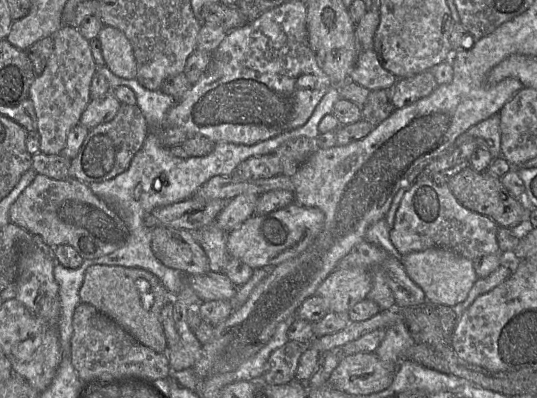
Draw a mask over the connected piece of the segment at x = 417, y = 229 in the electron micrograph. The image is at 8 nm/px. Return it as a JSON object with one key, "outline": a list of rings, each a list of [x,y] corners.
{"outline":[[[419,177],[404,193],[395,215],[394,226],[390,230],[390,240],[402,257],[411,252],[423,251],[433,247],[452,250],[470,260],[501,252],[497,243],[499,225],[488,216],[471,211],[462,206],[448,185],[437,185],[428,177]]]}

